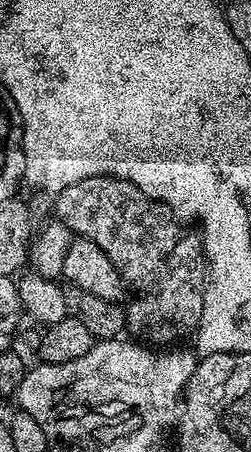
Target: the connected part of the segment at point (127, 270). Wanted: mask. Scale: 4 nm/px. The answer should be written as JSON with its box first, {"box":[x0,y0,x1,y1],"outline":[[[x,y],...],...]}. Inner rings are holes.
{"box":[54,177,207,347],"outline":[[[94,177],[73,183],[65,191],[54,194],[54,220],[65,223],[69,231],[85,241],[95,241],[117,267],[128,286],[135,288],[135,298],[125,305],[125,329],[132,338],[151,347],[171,347],[192,336],[203,318],[203,288],[207,286],[203,242],[198,232],[190,233],[152,197],[147,197],[135,185],[116,177]]]}

